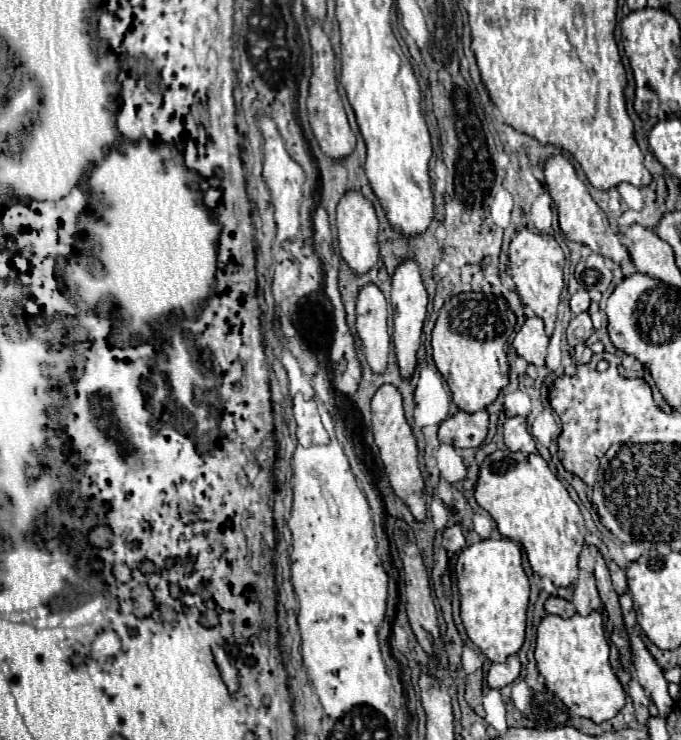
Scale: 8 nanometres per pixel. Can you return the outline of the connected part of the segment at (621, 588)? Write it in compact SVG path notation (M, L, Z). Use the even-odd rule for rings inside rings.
M609 562L609 570L611 570L611 580L613 580L615 592L617 592L617 594L627 594L627 592L629 592L629 586L627 586L625 572L623 572L617 564L613 564L613 562Z

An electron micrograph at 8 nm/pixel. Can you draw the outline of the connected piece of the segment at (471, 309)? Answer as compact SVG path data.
M463 292L443 304L431 336L433 360L447 380L453 402L459 410L477 412L487 408L509 384L507 346L515 330L517 316L503 296L485 292Z

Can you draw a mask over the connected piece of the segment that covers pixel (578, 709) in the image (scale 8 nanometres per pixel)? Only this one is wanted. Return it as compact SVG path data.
M591 612L589 616L575 614L571 618L549 614L537 628L535 660L539 674L545 678L545 686L559 696L573 714L589 718L595 724L613 718L627 702L625 690L613 672L609 650L599 612Z

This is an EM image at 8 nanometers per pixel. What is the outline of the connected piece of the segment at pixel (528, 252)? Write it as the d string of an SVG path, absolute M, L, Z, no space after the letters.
M523 228L517 232L509 246L509 260L511 260L511 278L517 286L517 292L527 306L527 310L545 322L547 336L555 330L557 320L557 308L559 298L563 292L563 266L565 266L565 254L561 246L555 242L551 234L539 234Z

